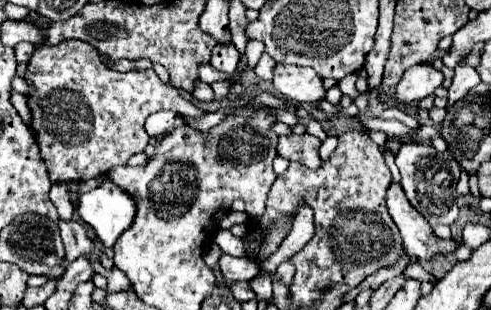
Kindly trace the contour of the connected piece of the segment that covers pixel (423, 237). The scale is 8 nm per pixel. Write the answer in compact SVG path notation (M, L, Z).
M391 184L387 190L387 208L401 232L403 248L409 256L417 260L433 260L437 256L445 256L457 250L455 240L441 240L433 234L429 222L407 202L403 188L399 184Z

